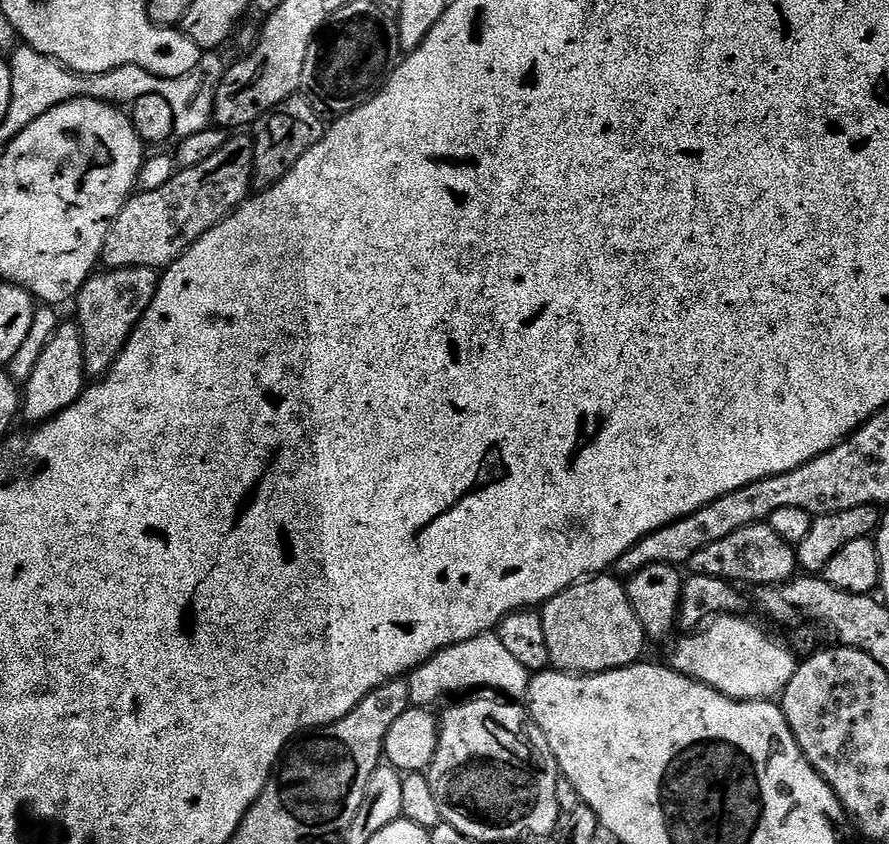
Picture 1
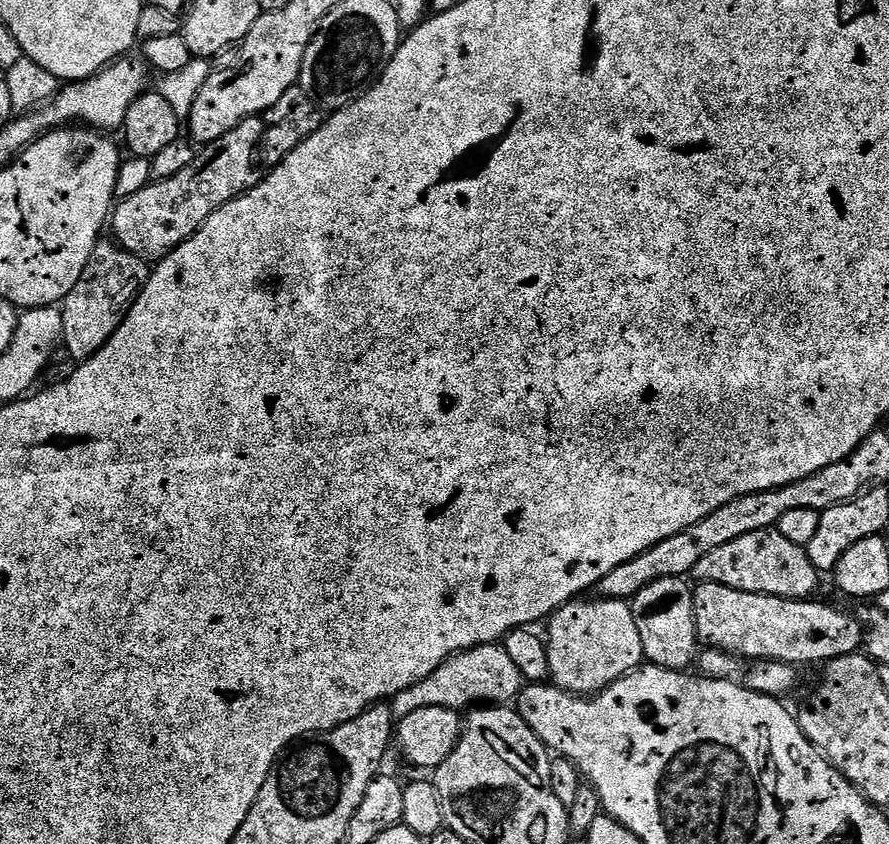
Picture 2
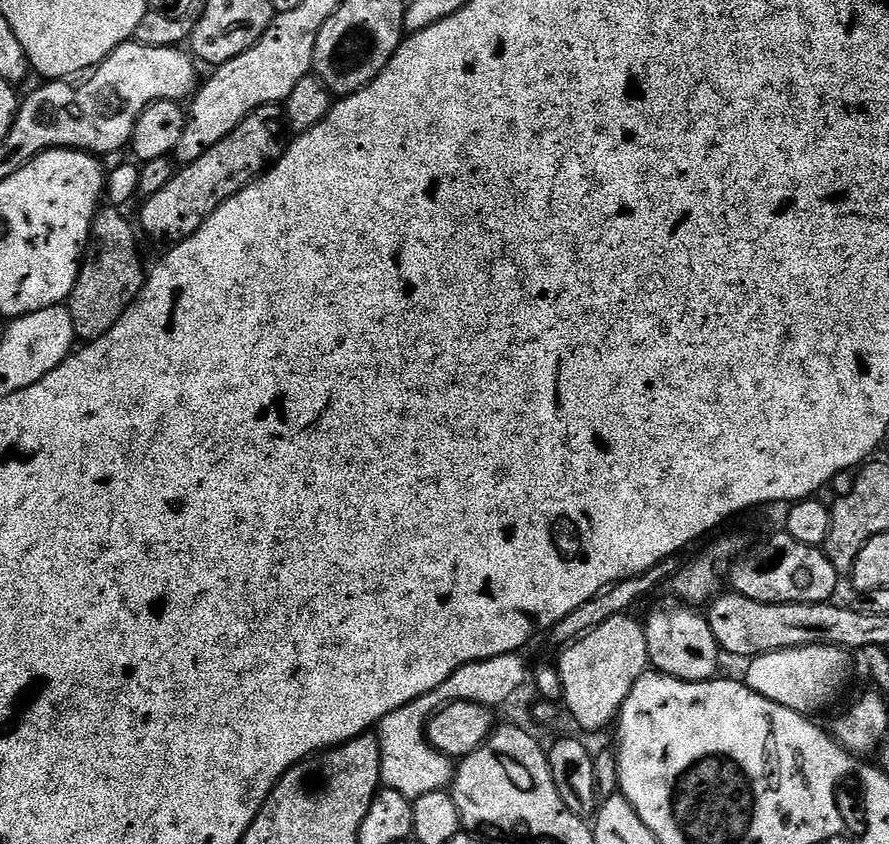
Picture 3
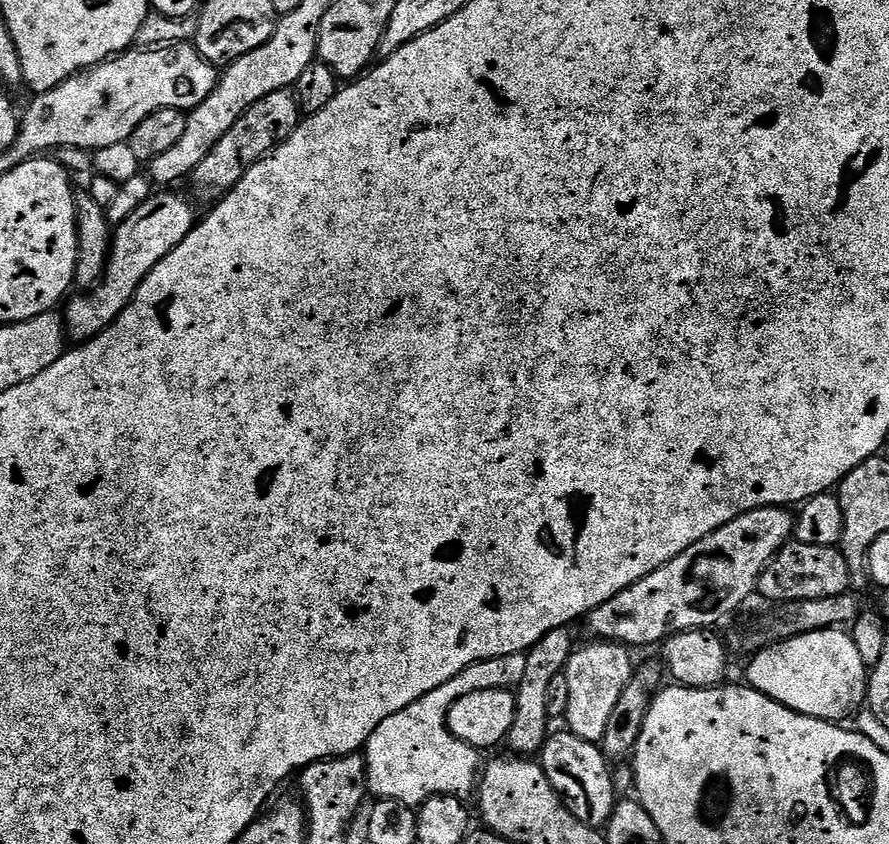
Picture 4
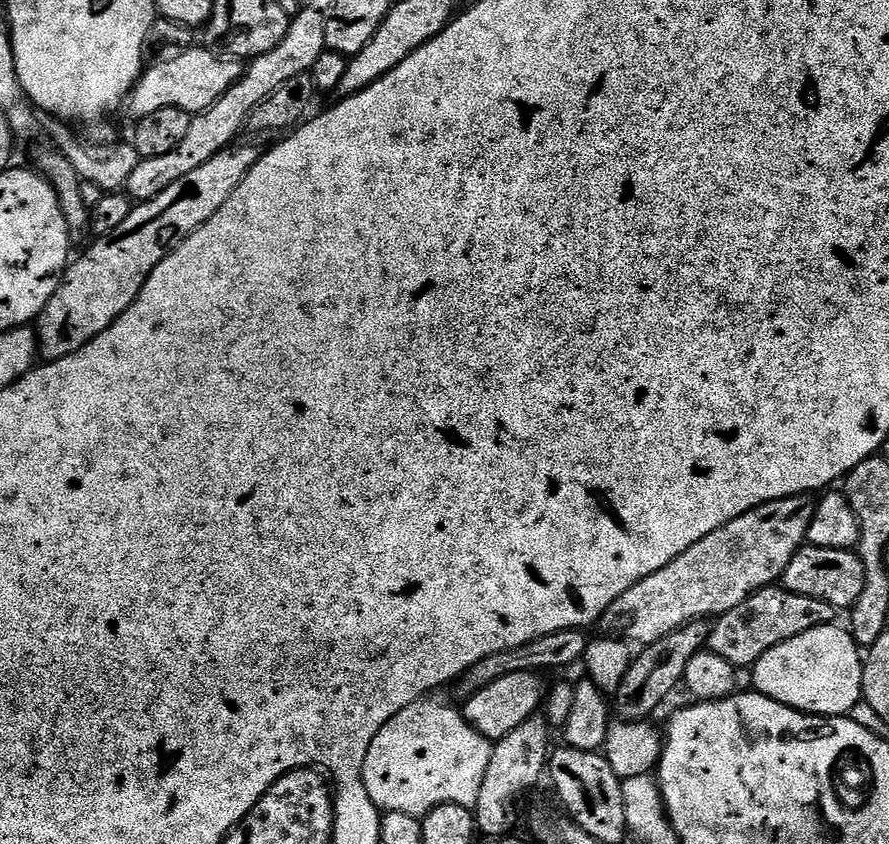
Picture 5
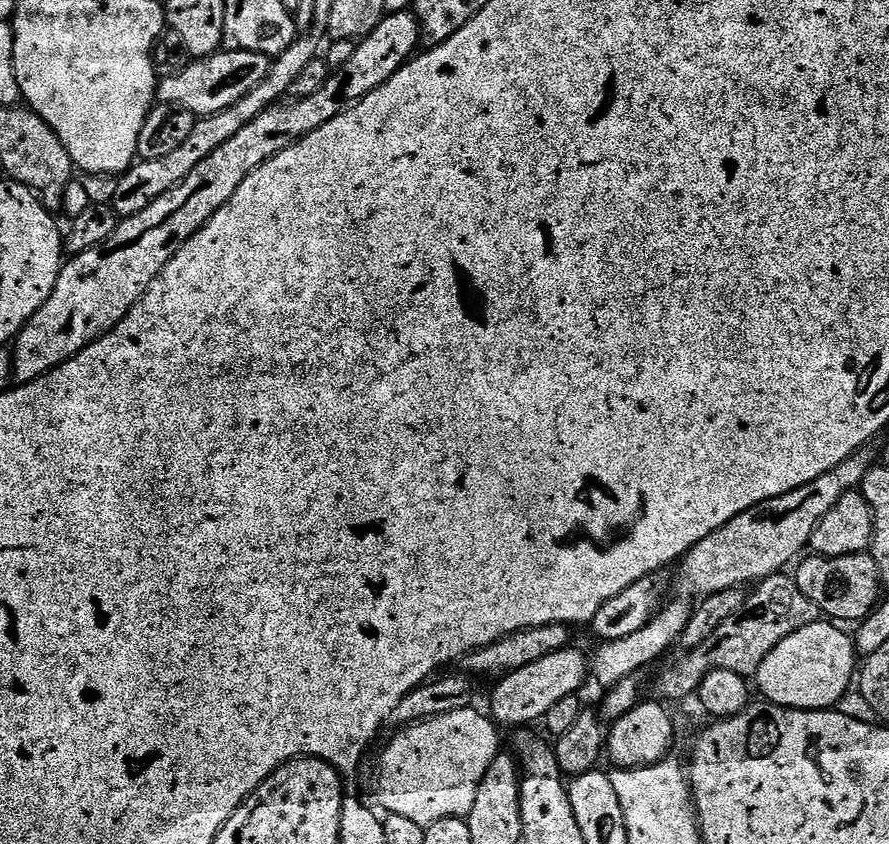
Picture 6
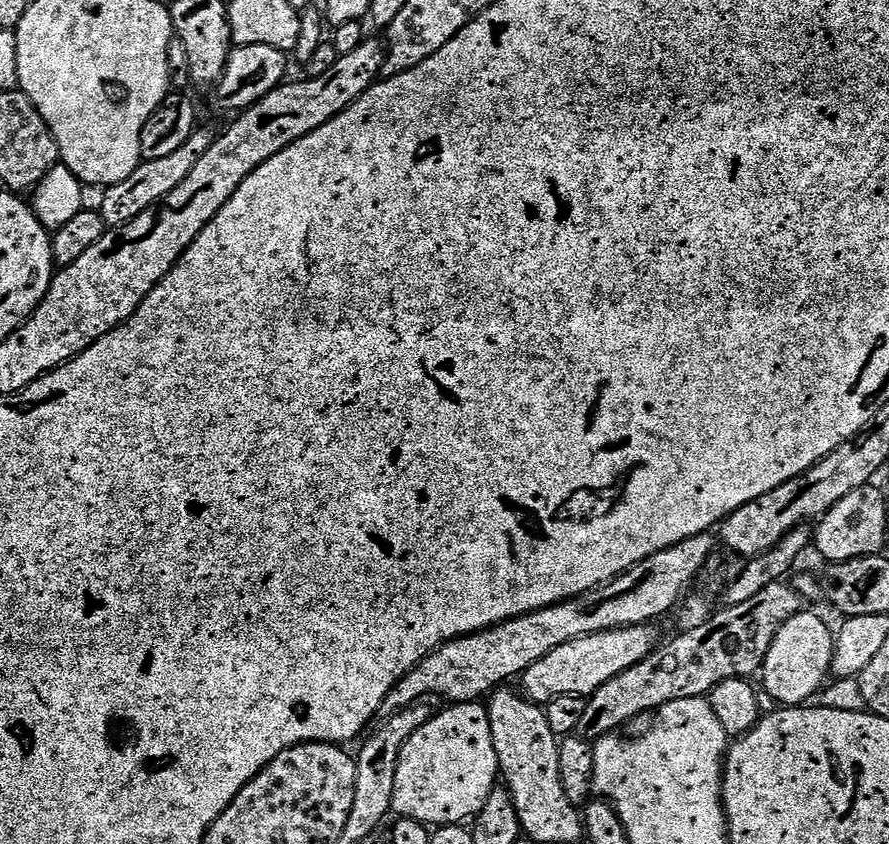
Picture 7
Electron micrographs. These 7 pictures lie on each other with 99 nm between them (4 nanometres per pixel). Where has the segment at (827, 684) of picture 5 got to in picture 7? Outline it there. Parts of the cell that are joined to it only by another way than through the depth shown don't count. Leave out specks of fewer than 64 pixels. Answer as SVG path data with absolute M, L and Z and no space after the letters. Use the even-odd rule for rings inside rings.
M802 610L790 618L790 622L778 630L764 659L762 677L769 698L777 700L775 703L780 706L807 705L829 679L835 645L833 629L828 629L814 613Z

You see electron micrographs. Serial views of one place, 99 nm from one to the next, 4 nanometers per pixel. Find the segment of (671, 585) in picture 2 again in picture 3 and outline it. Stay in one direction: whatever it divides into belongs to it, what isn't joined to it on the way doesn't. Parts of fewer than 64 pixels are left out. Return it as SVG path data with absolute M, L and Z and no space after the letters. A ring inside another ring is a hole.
M672 602L669 608L664 608L661 612L654 613L649 620L643 621L648 658L655 671L686 682L702 682L717 675L716 667L722 659L720 643L710 630L707 615L700 613L699 616L696 612L699 611L695 607Z

